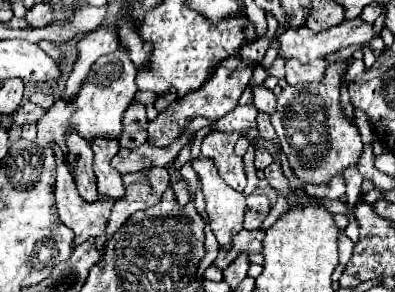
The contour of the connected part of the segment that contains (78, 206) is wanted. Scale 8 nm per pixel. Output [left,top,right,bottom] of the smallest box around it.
[54,148,114,268]

